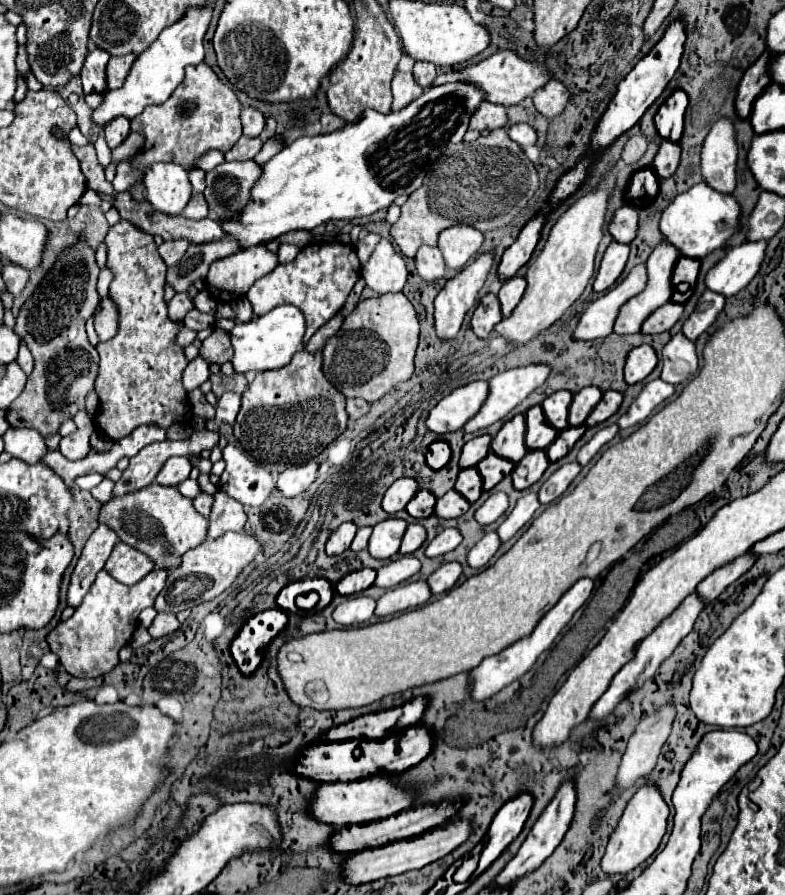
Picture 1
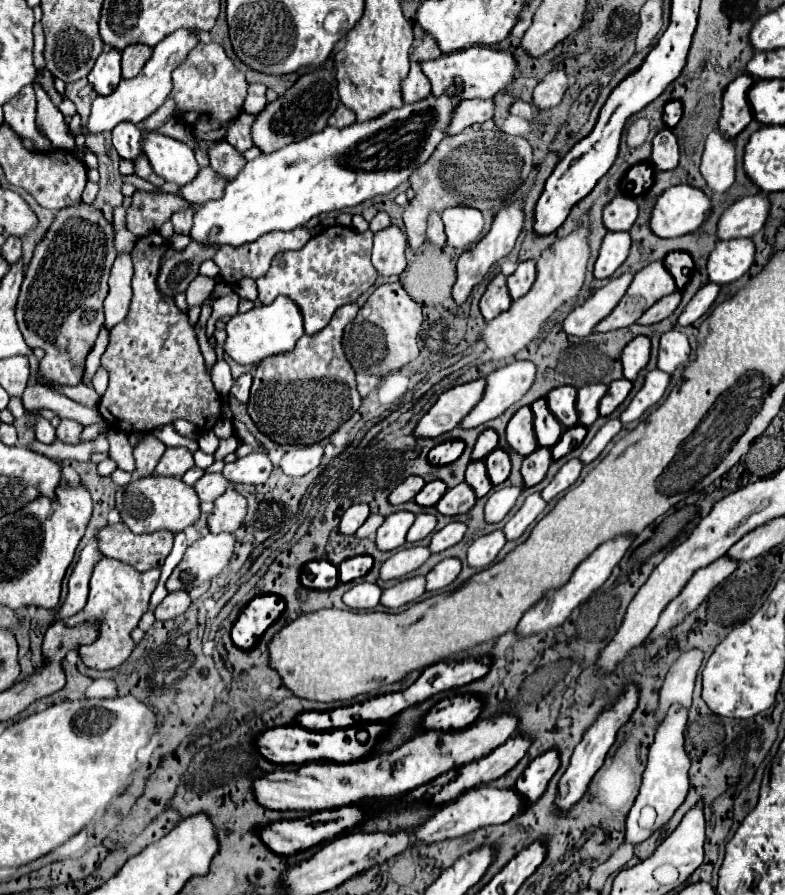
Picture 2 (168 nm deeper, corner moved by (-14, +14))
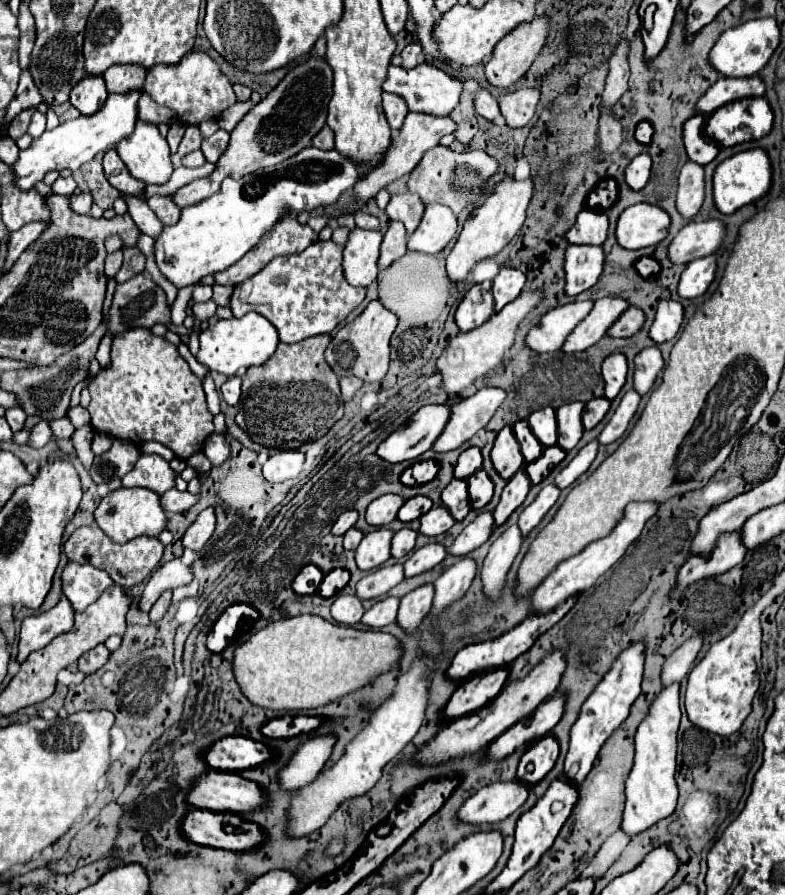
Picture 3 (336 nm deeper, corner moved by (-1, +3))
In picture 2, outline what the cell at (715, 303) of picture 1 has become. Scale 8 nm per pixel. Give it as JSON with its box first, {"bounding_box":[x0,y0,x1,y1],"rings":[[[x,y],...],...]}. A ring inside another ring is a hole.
{"bounding_box":[678,282,718,326],"rings":[[[708,282],[704,288],[700,288],[694,296],[692,296],[692,300],[684,306],[684,310],[680,312],[680,316],[678,316],[678,324],[680,326],[690,326],[694,320],[698,320],[710,306],[712,306],[712,302],[716,300],[716,296],[718,296],[718,286],[716,284],[712,284],[712,282]]]}

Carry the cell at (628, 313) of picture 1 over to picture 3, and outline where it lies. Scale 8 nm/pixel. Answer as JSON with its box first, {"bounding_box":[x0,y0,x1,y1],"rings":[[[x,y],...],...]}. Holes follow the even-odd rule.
{"bounding_box":[563,297,631,353],"rings":[[[603,297],[595,301],[595,307],[579,327],[567,337],[567,343],[563,345],[563,351],[575,353],[575,351],[585,351],[591,345],[595,345],[607,331],[609,327],[623,315],[625,309],[629,309],[631,303],[623,297]]]}

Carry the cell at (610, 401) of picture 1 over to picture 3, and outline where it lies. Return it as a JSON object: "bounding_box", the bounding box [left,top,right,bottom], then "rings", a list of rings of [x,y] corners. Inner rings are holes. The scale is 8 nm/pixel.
{"bounding_box":[583,397,611,429],"rings":[[[605,397],[589,401],[585,405],[585,411],[583,411],[583,425],[585,425],[585,429],[593,429],[605,417],[605,413],[609,411],[609,405],[611,405],[611,401],[605,399]]]}

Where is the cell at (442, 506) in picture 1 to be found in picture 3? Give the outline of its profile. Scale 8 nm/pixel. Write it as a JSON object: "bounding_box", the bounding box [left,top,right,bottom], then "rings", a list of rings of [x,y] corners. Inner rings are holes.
{"bounding_box":[419,505,455,537],"rings":[[[433,505],[419,521],[421,521],[419,531],[427,537],[435,537],[439,533],[445,533],[455,525],[455,519],[451,517],[449,509],[443,505]]]}

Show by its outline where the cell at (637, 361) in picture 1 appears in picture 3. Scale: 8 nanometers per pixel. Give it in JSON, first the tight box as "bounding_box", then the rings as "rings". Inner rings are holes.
{"bounding_box":[603,353,627,399],"rings":[[[613,353],[603,361],[603,379],[605,379],[605,397],[615,399],[627,379],[627,357],[623,353]]]}

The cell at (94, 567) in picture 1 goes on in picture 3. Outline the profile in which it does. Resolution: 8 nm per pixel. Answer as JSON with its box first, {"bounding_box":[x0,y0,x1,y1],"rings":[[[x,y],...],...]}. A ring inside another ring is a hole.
{"bounding_box":[17,595,75,663],"rings":[[[61,595],[59,603],[41,615],[25,617],[21,625],[21,641],[19,641],[19,655],[17,661],[21,663],[31,651],[43,649],[51,643],[57,635],[71,631],[75,619],[75,611],[65,595]]]}

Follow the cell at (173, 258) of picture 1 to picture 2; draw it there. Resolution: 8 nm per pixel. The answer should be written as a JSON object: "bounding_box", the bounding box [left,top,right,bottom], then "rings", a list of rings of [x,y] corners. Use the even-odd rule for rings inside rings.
{"bounding_box":[172,208,194,234],"rings":[[[180,208],[172,214],[172,224],[174,224],[174,232],[182,232],[182,234],[188,234],[190,228],[192,228],[192,214],[194,210],[192,208]]]}

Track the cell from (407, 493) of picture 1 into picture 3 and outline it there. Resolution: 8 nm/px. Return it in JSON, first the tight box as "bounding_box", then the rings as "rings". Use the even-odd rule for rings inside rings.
{"bounding_box":[367,495,405,527],"rings":[[[383,495],[379,499],[375,499],[369,507],[367,507],[367,523],[373,527],[383,527],[387,523],[391,523],[397,517],[397,511],[401,509],[401,505],[405,503],[405,499],[401,495]]]}

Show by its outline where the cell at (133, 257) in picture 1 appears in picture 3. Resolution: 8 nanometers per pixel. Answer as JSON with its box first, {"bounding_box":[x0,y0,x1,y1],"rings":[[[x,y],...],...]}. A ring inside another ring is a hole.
{"bounding_box":[89,327,213,459],"rings":[[[147,327],[129,329],[113,339],[111,363],[103,367],[89,385],[91,391],[91,425],[97,433],[107,433],[115,439],[129,439],[135,443],[159,441],[173,449],[179,459],[189,459],[203,449],[205,439],[213,433],[213,415],[207,411],[205,393],[197,375],[189,369],[187,361],[177,353],[177,347],[165,337],[157,337]]]}

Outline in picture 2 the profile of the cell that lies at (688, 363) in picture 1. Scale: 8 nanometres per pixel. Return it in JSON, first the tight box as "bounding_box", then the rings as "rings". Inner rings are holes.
{"bounding_box":[658,330,690,374],"rings":[[[672,330],[660,336],[660,348],[658,348],[658,368],[672,374],[680,364],[684,364],[690,356],[690,344],[686,334]]]}

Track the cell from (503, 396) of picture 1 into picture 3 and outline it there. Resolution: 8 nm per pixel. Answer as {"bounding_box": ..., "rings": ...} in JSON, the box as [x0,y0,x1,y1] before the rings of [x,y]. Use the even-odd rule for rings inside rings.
{"bounding_box":[435,387,507,451],"rings":[[[481,387],[475,395],[459,401],[451,409],[451,419],[445,431],[435,441],[435,451],[451,451],[469,441],[479,429],[483,429],[501,403],[507,399],[507,391],[501,387]]]}

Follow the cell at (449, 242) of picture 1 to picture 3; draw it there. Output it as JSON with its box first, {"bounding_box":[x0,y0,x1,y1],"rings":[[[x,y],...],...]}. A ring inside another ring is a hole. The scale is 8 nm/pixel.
{"bounding_box":[407,203,459,253],"rings":[[[441,203],[425,207],[421,225],[415,235],[409,235],[407,249],[421,253],[441,253],[453,237],[457,237],[459,225],[453,211]]]}

